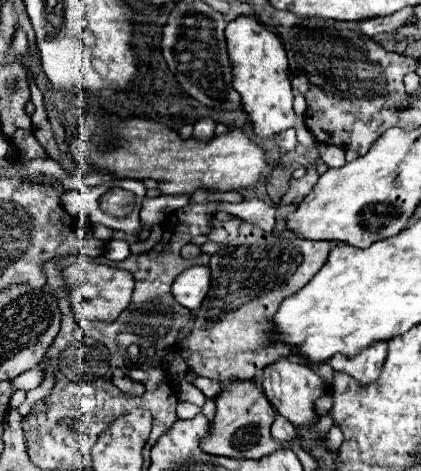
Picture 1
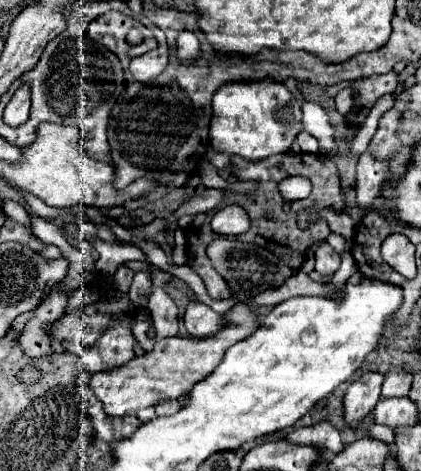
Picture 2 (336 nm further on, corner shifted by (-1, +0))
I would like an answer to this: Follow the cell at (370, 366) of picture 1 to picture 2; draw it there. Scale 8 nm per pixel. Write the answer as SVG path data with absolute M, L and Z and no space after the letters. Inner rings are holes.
M363 373L355 383L349 385L343 407L345 407L345 423L351 429L359 429L359 423L375 409L379 395L381 395L381 383L383 375L381 373Z

